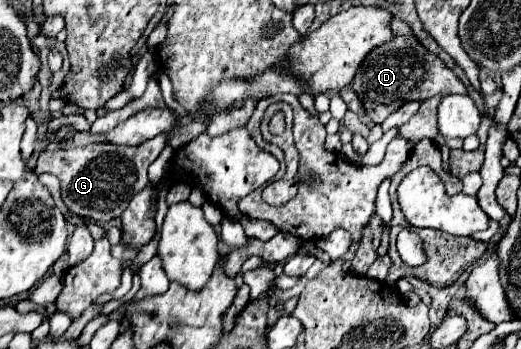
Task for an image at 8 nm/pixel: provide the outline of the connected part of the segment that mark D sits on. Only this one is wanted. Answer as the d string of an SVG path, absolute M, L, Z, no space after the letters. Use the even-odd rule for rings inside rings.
M395 19L391 29L395 33L393 41L373 49L353 79L353 87L375 123L383 123L387 115L409 101L425 101L435 95L445 97L451 93L467 93L463 81L415 37L403 19Z

